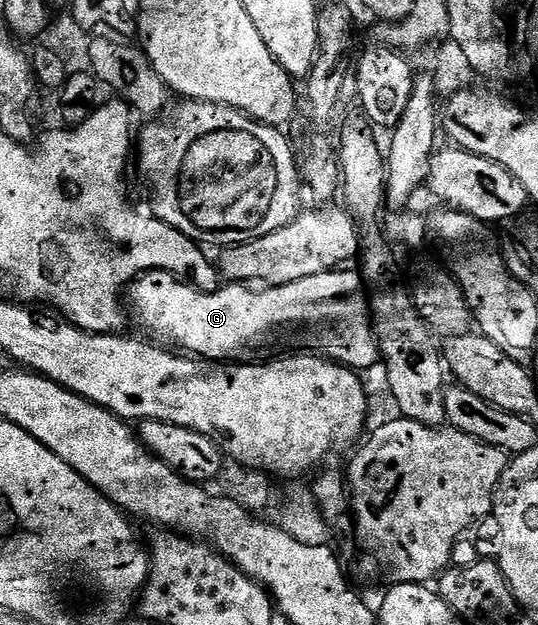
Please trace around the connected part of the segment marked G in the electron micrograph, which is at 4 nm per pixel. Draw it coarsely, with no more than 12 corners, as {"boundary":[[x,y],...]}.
{"boundary":[[357,271],[201,292],[143,272],[124,304],[206,362],[281,344],[380,360]]}

